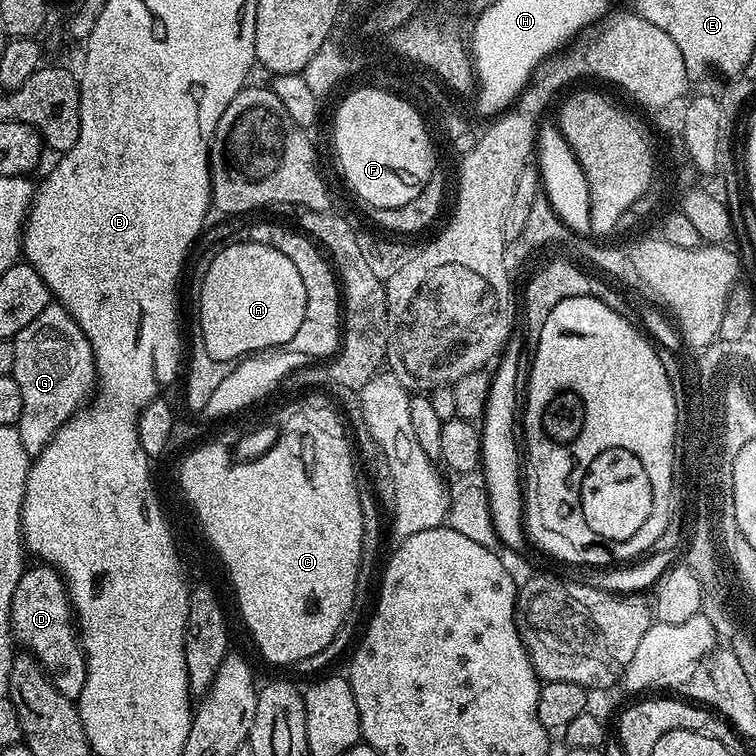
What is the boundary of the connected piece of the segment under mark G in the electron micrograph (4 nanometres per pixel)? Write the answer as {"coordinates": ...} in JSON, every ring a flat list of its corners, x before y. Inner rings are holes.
{"coordinates":[[55,302,48,303,46,310,42,310,30,326,14,337,10,347,10,375,18,382,18,390,22,390,22,418,18,425,20,438,24,451,34,458,93,395,98,384,96,363,90,342,78,322,74,322,72,315]]}

